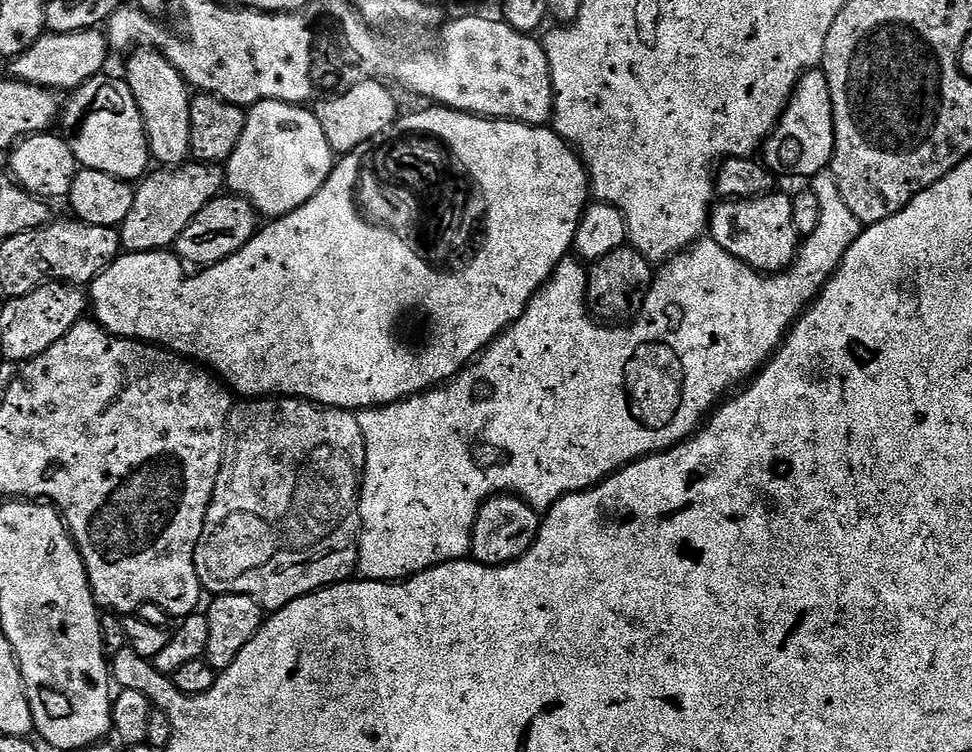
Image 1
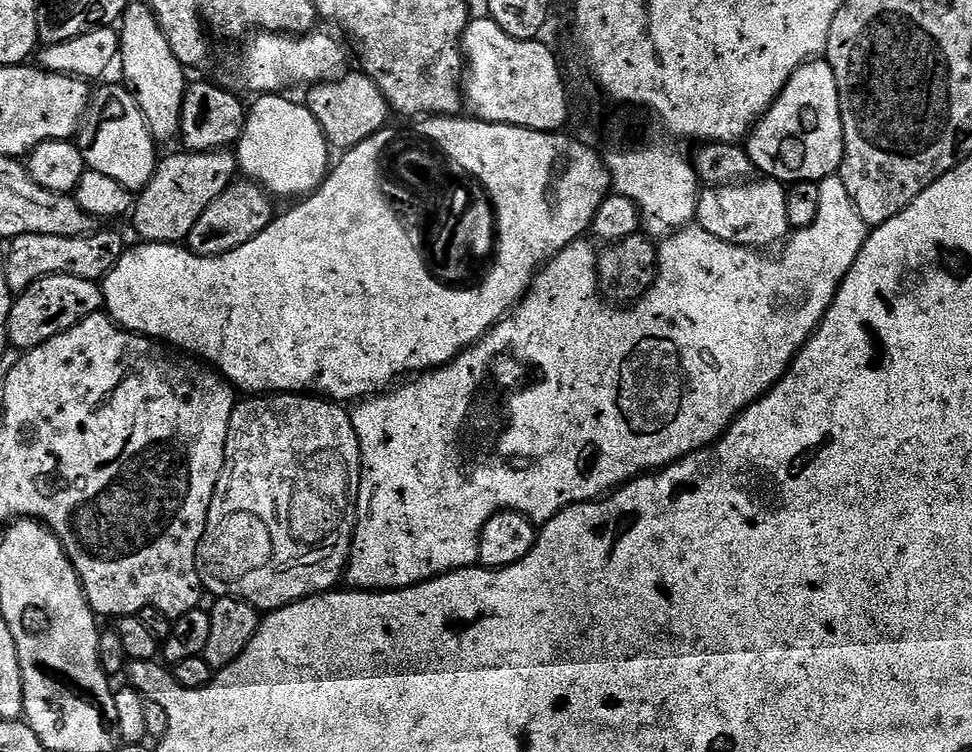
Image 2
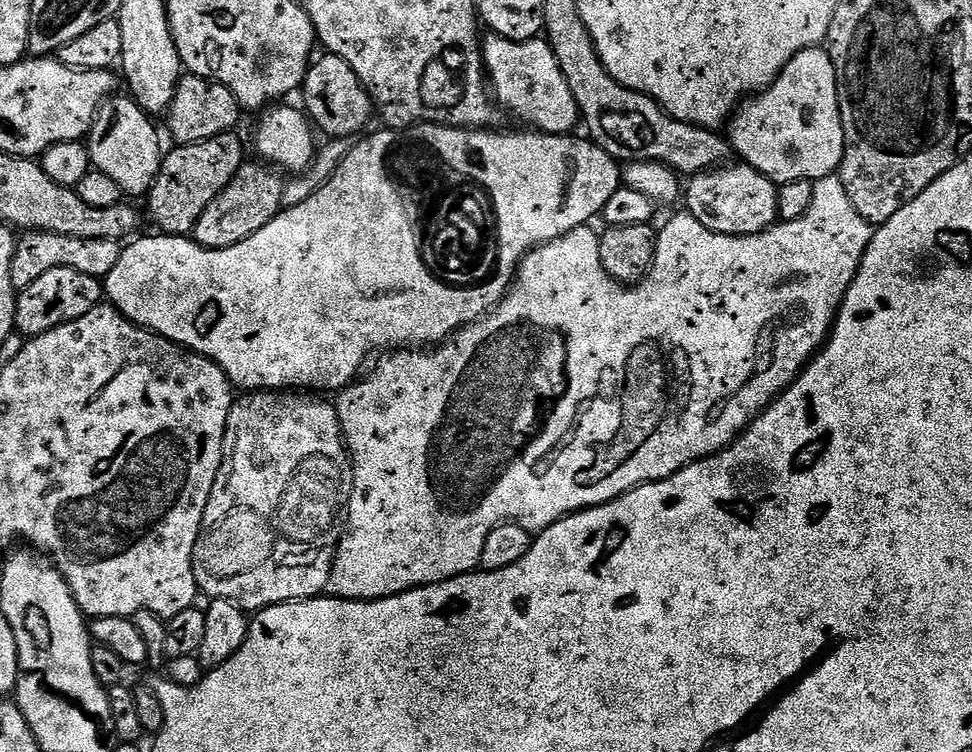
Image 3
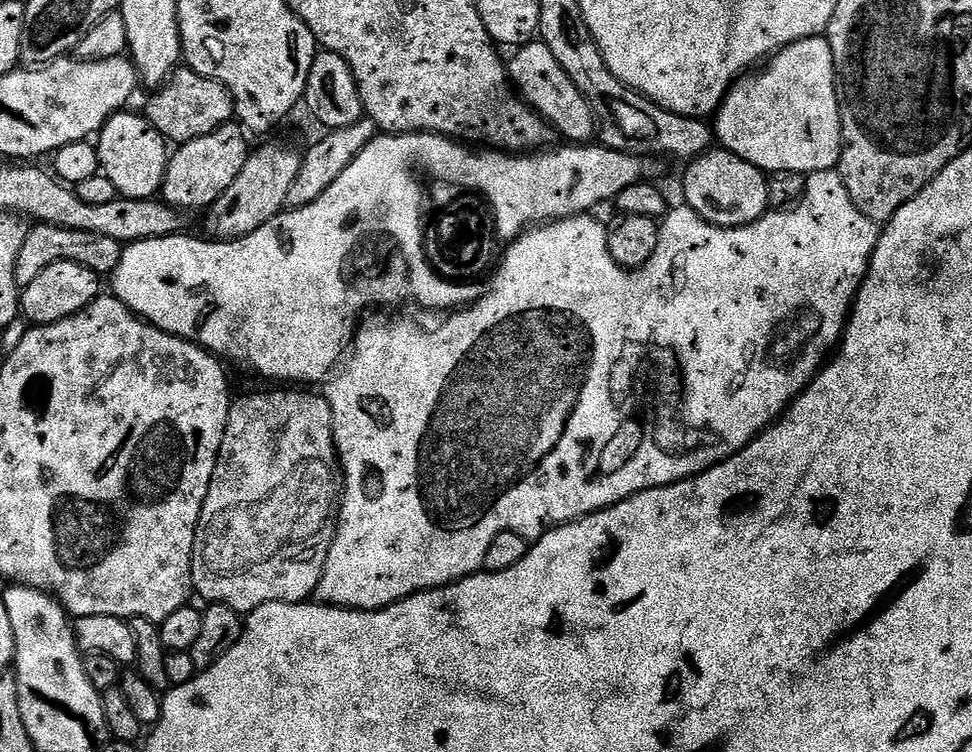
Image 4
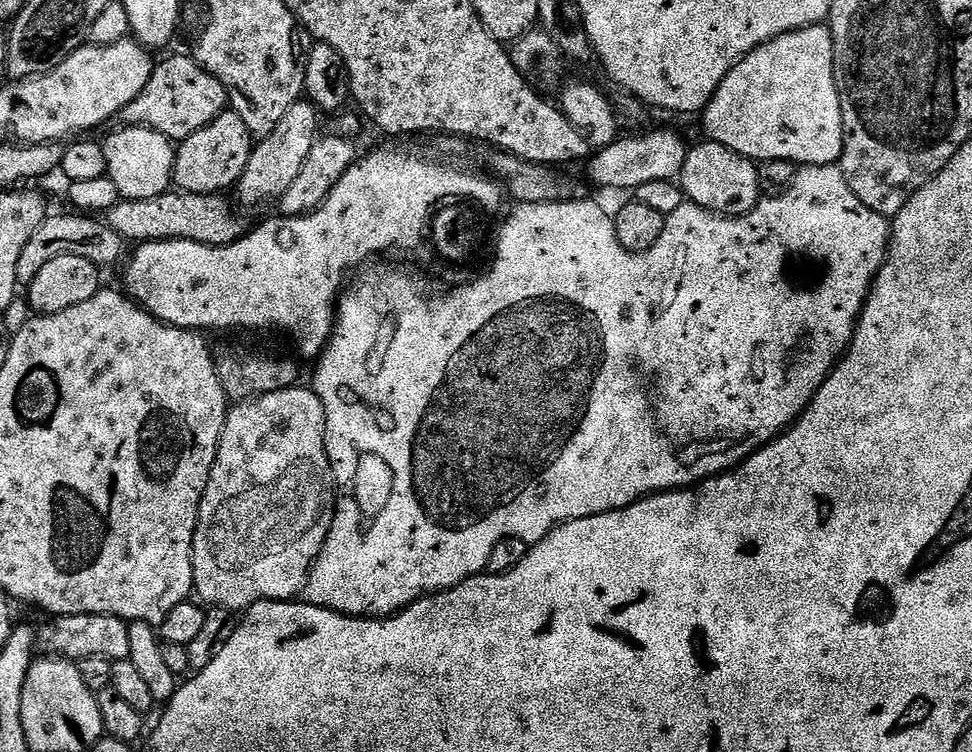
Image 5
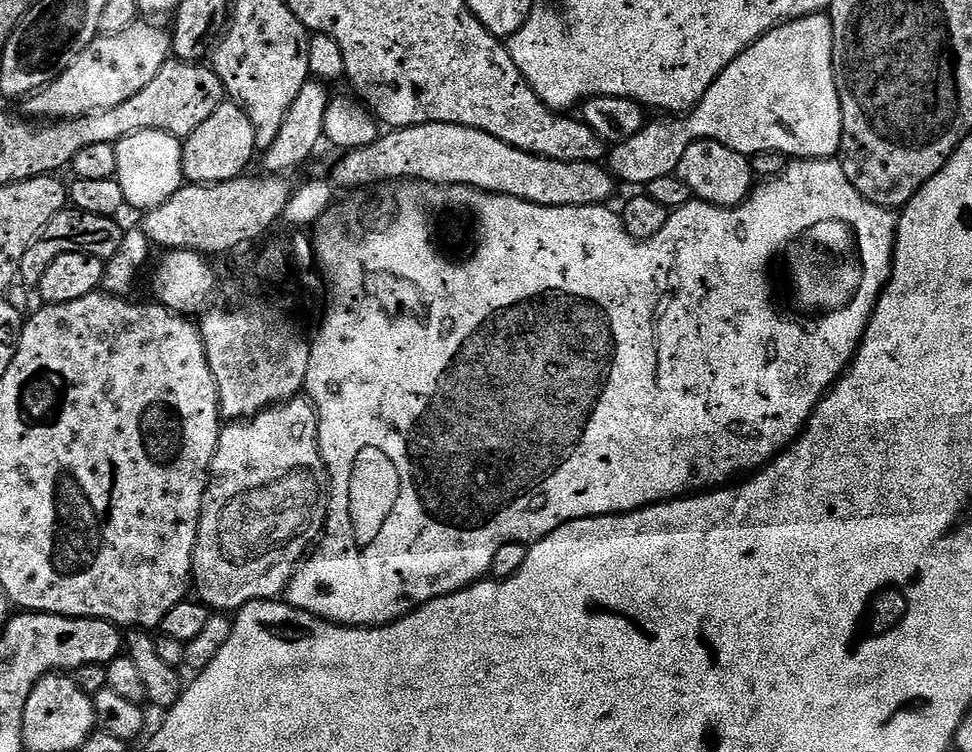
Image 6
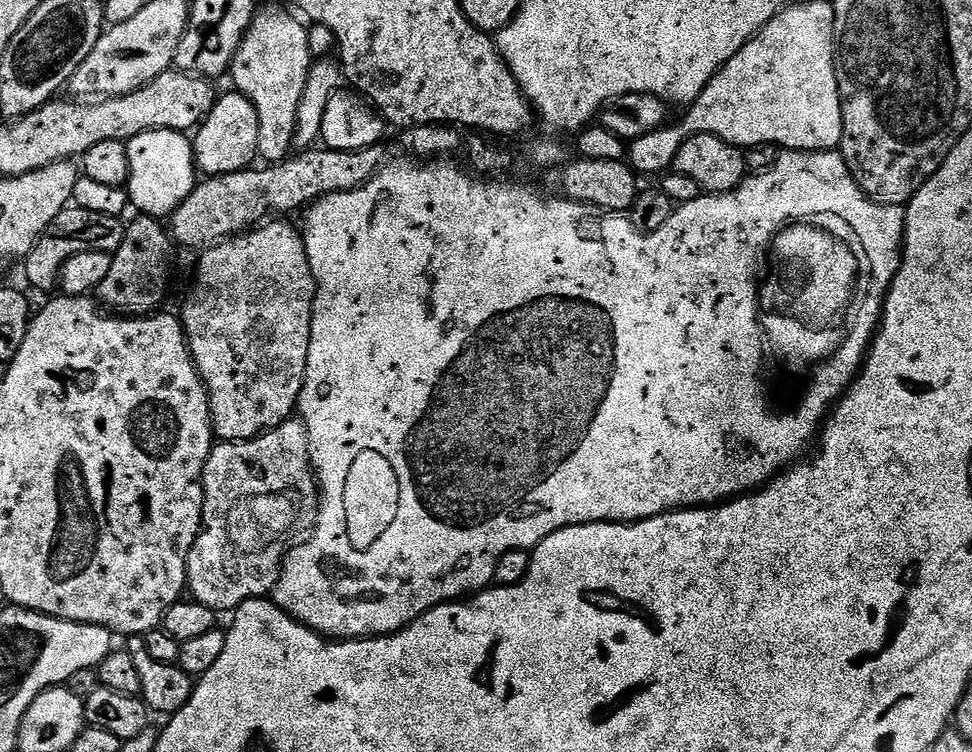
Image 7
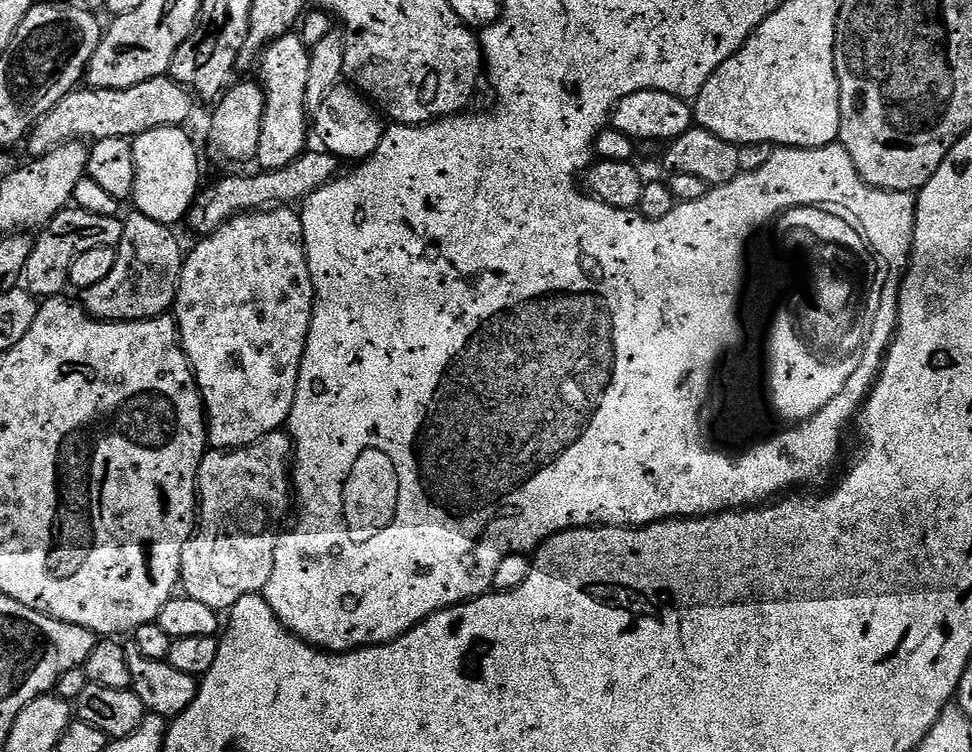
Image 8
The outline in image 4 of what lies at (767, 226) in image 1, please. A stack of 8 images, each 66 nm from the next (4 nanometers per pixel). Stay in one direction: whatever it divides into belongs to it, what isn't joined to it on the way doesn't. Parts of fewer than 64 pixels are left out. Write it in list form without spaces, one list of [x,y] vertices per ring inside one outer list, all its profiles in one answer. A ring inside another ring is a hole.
[[[713,146],[695,160],[687,161],[683,203],[693,208],[708,224],[737,228],[753,224],[769,211],[768,176],[738,154]]]

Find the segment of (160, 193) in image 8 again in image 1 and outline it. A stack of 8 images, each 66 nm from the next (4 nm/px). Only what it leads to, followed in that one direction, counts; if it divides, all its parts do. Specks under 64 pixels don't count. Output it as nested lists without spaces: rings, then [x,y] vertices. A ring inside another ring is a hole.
[[[101,74],[90,78],[81,88],[75,89],[72,96],[63,105],[58,117],[59,127],[68,141],[70,150],[74,150],[74,158],[80,168],[102,170],[102,174],[114,174],[114,178],[136,182],[149,171],[150,153],[148,139],[142,122],[142,114],[138,110],[138,102],[134,102],[134,94],[130,90],[127,79]]]

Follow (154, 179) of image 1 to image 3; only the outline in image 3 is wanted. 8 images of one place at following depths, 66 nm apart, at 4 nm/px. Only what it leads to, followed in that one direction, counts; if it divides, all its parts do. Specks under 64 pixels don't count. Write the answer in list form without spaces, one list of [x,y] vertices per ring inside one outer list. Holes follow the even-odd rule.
[[[231,131],[226,134],[218,134],[218,138],[210,138],[206,142],[181,144],[173,147],[174,150],[169,156],[167,153],[161,159],[156,180],[152,184],[152,189],[146,194],[148,216],[160,227],[157,229],[161,233],[170,236],[188,236],[195,229],[198,218],[202,218],[206,206],[210,206],[210,202],[214,202],[214,198],[218,198],[218,194],[222,194],[222,190],[226,190],[226,186],[234,178],[234,174],[238,174],[240,167],[246,163],[244,144],[236,135],[235,131]]]

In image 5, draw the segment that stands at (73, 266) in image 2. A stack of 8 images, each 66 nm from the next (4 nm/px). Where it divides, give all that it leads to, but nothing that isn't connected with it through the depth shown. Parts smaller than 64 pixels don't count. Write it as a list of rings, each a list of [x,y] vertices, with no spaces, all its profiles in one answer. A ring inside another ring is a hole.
[[[71,214],[72,216],[49,215],[34,230],[30,237],[30,242],[26,242],[26,247],[22,250],[22,255],[18,257],[18,278],[17,285],[26,286],[34,282],[38,270],[50,262],[50,258],[58,258],[62,254],[78,254],[78,258],[90,258],[98,266],[104,264],[116,264],[120,260],[120,255],[124,252],[126,241],[123,236],[114,231],[103,219],[92,214]]]

